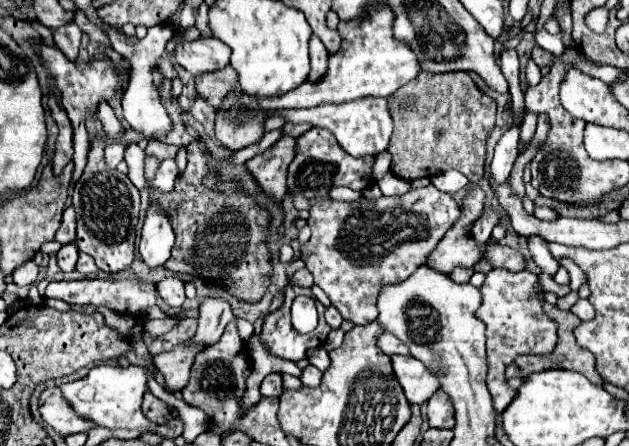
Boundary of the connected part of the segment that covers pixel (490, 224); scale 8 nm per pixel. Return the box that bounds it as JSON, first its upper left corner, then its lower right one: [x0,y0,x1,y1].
[472,212,500,242]

